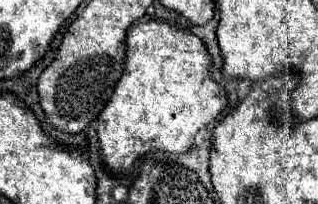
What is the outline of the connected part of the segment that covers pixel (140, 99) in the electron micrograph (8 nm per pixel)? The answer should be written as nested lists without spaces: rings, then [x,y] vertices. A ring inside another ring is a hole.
[[[154,18],[140,20],[128,30],[126,38],[126,66],[122,78],[116,84],[116,90],[110,102],[104,106],[98,120],[98,138],[100,138],[100,156],[104,166],[112,174],[130,172],[134,162],[150,150],[162,150],[166,154],[186,152],[198,134],[208,122],[212,122],[226,106],[226,90],[212,78],[212,58],[204,42],[190,34],[188,30],[178,28],[170,20]]]

